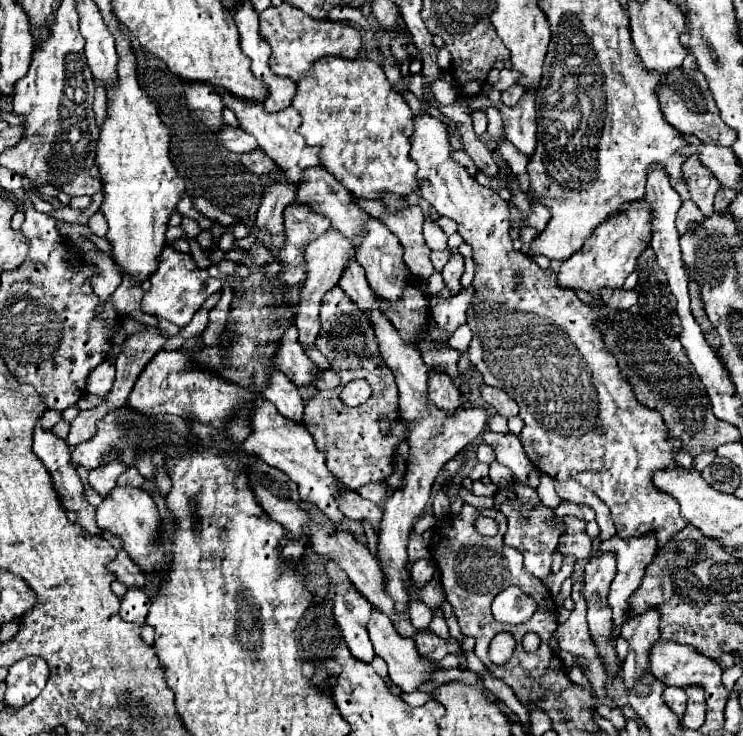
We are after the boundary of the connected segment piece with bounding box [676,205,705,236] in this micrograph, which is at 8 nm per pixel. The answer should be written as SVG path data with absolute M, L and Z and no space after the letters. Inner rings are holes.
M697 205L696 208L680 208L676 217L676 228L679 235L681 236L686 232L688 222L696 221L703 224L704 220L705 217Z

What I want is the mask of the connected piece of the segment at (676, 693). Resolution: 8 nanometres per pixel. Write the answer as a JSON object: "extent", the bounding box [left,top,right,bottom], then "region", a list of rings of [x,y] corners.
{"extent":[663,687,685,717],"region":[[[665,687],[665,691],[663,691],[663,699],[665,699],[665,705],[671,707],[679,717],[683,715],[683,709],[685,709],[685,691],[683,691],[683,689]]]}

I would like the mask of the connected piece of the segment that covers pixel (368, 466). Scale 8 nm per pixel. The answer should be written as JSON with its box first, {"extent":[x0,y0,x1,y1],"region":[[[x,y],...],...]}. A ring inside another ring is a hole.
{"extent":[303,287,407,489],"region":[[[335,287],[325,293],[325,297],[321,301],[321,325],[323,327],[315,341],[315,347],[329,359],[333,371],[341,377],[341,387],[353,379],[365,379],[373,391],[371,391],[371,397],[359,407],[347,407],[347,405],[343,405],[343,401],[339,397],[327,397],[327,391],[317,391],[315,397],[311,401],[307,401],[303,425],[313,435],[315,445],[319,445],[319,449],[323,449],[327,453],[327,467],[331,469],[331,473],[337,475],[337,479],[345,487],[359,489],[359,487],[367,485],[369,481],[385,481],[393,471],[391,461],[395,455],[395,447],[399,441],[405,441],[405,435],[407,435],[407,431],[405,431],[407,425],[399,417],[395,377],[393,377],[391,369],[387,369],[385,361],[381,361],[381,357],[379,357],[379,349],[377,349],[375,333],[371,333],[371,325],[367,325],[367,319],[361,317],[359,309],[355,309],[355,305],[351,305],[351,301],[347,301],[347,295],[343,293],[343,289]],[[381,415],[385,415],[391,421],[391,435],[387,435],[387,437],[383,437],[379,431]]]}

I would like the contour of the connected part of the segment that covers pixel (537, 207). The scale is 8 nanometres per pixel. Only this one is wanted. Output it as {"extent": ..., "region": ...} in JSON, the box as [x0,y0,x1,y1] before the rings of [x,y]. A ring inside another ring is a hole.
{"extent":[525,203,551,231],"region":[[[533,203],[531,205],[531,213],[527,215],[527,221],[525,223],[531,225],[531,227],[535,227],[537,231],[543,231],[549,219],[551,219],[549,209],[545,205],[541,205],[541,203]]]}

